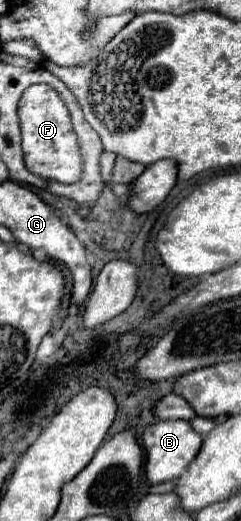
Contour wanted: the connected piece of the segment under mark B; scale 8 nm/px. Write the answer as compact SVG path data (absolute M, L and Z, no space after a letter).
M160 420L144 430L146 448L146 478L150 484L160 484L168 480L178 480L186 474L190 462L198 456L202 446L202 436L186 420Z

